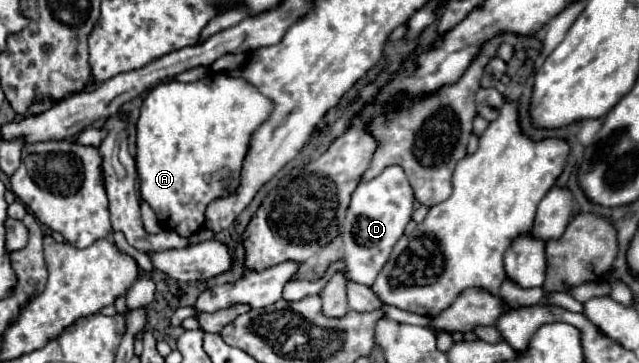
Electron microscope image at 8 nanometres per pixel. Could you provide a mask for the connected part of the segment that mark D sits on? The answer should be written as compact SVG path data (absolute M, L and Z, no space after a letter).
M397 165L387 167L381 175L371 181L361 181L351 195L351 203L341 227L343 259L347 263L347 275L361 285L371 287L385 267L393 245L403 235L413 215L413 189L405 177L405 171Z

